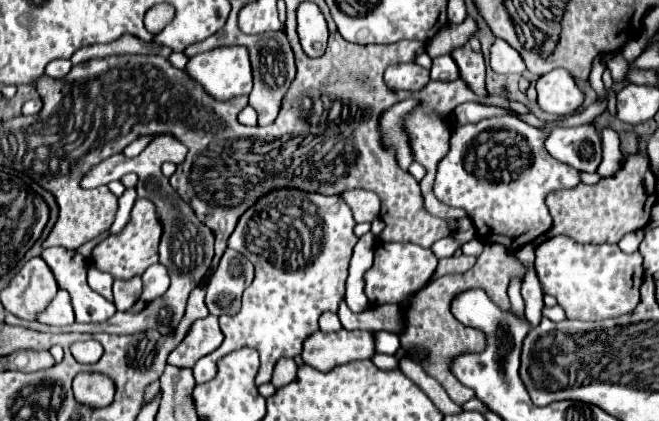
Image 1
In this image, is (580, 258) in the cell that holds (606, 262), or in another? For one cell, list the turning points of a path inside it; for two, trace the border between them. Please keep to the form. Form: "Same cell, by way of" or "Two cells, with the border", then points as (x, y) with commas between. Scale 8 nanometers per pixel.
Same cell, by way of (604, 275), (586, 272)

